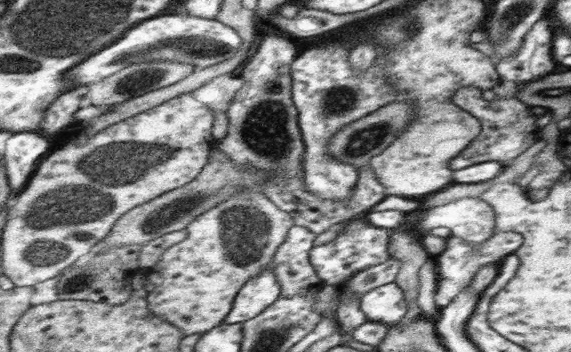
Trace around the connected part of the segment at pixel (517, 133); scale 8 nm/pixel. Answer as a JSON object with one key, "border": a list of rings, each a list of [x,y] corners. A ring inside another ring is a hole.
{"border":[[[502,80],[492,88],[493,92],[497,94],[497,98],[492,101],[485,101],[482,91],[473,86],[461,87],[454,93],[452,102],[455,102],[459,109],[469,112],[480,121],[481,132],[471,145],[468,145],[450,161],[449,166],[452,170],[459,170],[459,168],[466,168],[486,161],[500,161],[505,166],[511,165],[511,160],[517,158],[541,139],[539,134],[541,128],[535,125],[537,116],[531,108],[517,100],[515,96],[517,87],[517,83],[511,80]]]}

